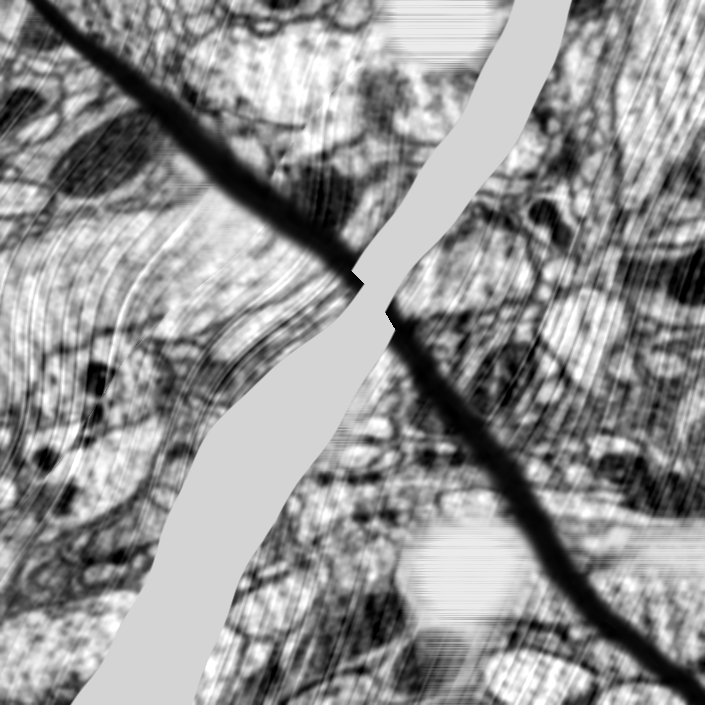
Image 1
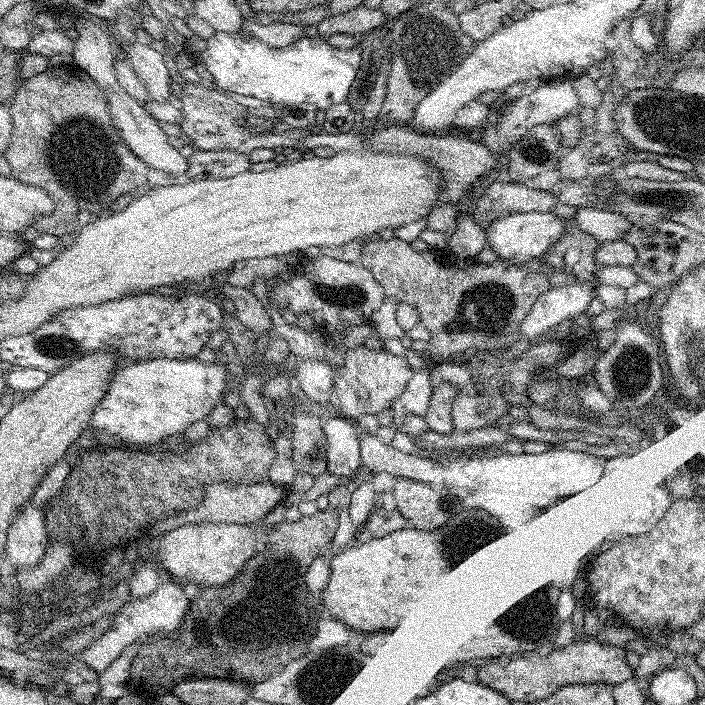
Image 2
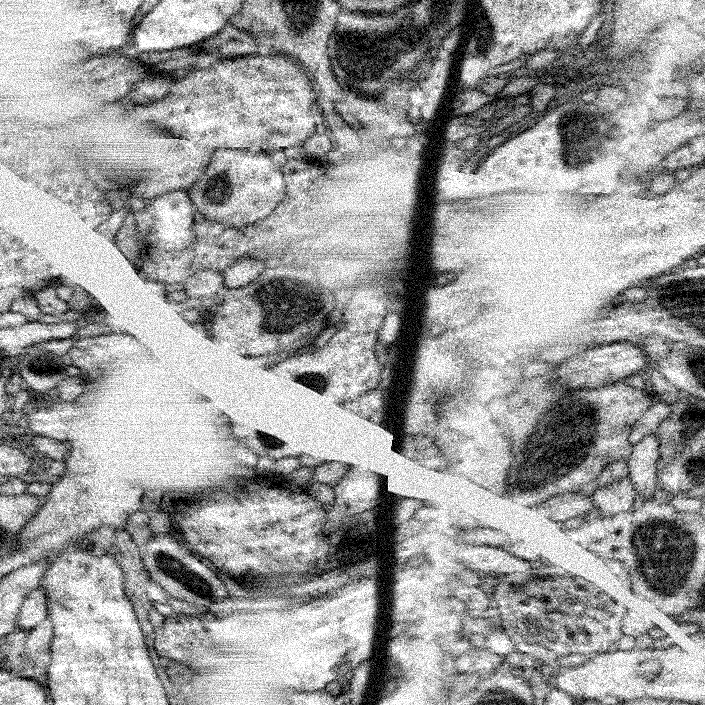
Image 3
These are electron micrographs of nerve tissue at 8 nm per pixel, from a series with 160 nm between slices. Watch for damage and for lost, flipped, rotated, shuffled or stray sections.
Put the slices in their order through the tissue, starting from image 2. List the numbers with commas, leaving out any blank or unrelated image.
2, 1, 3

